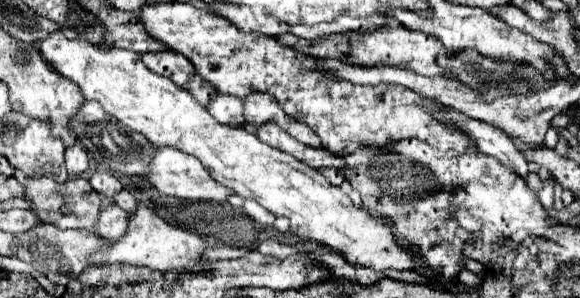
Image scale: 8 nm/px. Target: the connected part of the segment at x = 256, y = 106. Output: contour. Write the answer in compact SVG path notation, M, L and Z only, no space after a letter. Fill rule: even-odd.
M256 92L247 96L244 99L244 117L253 126L272 122L286 130L292 138L308 146L322 144L312 128L308 128L306 124L298 124L294 118L290 118L269 94Z

